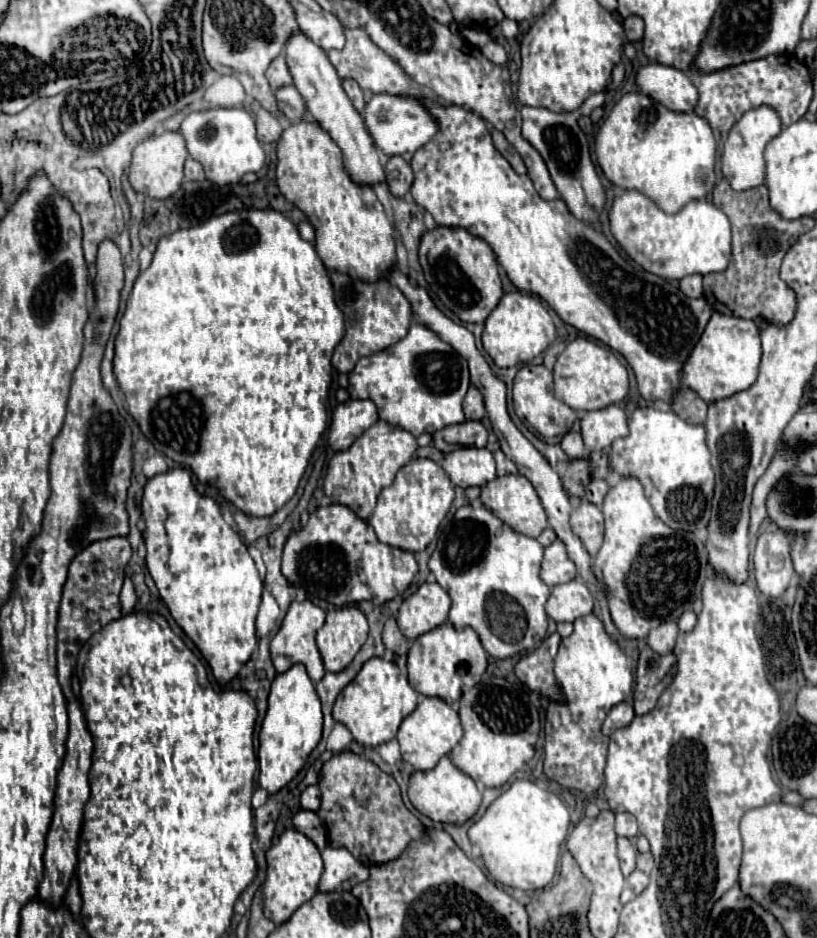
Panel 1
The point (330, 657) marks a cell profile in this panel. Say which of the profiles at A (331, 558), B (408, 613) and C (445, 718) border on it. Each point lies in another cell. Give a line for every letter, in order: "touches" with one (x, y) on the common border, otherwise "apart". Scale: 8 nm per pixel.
A: touches (345, 605)
B: apart
C: apart

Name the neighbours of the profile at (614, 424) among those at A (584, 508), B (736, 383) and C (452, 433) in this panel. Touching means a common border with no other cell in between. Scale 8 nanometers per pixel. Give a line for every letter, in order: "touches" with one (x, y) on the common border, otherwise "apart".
A: apart
B: apart
C: apart

